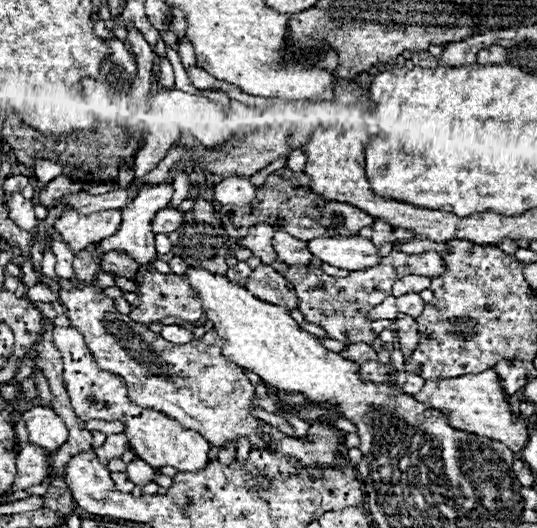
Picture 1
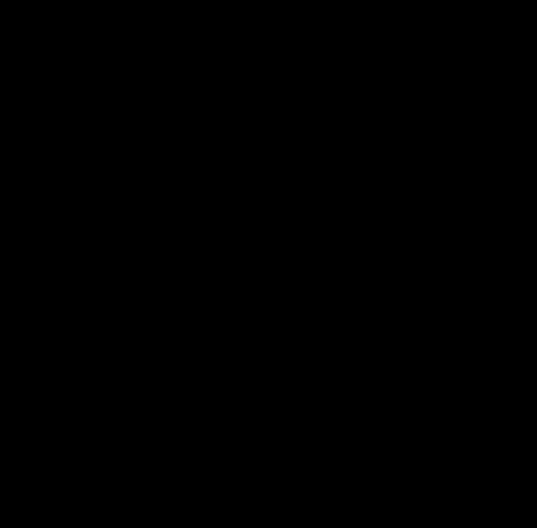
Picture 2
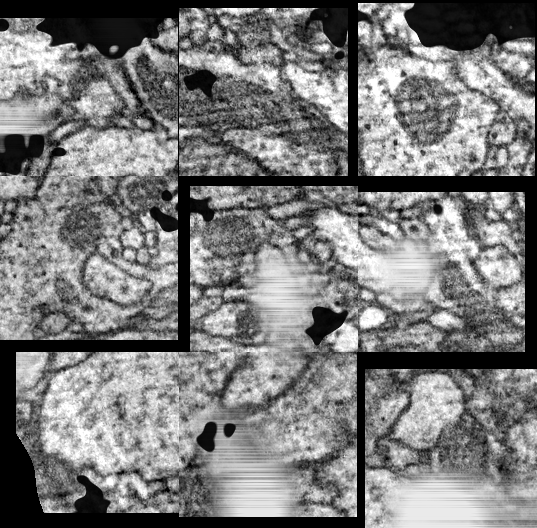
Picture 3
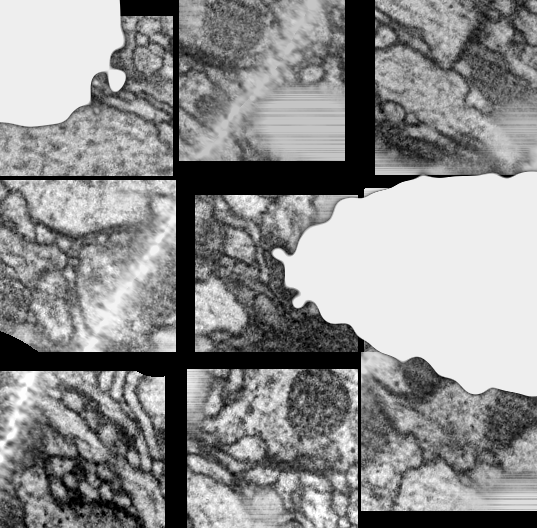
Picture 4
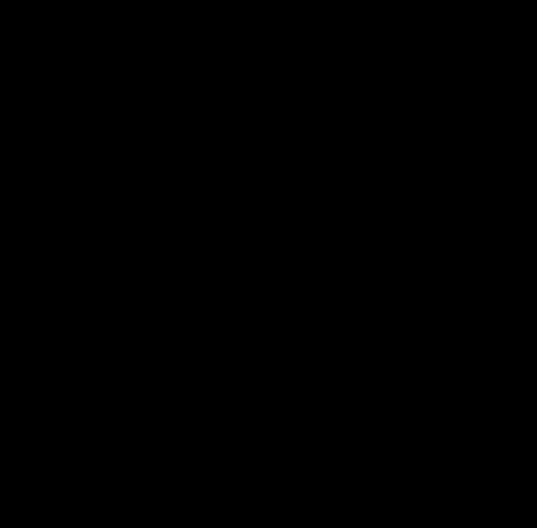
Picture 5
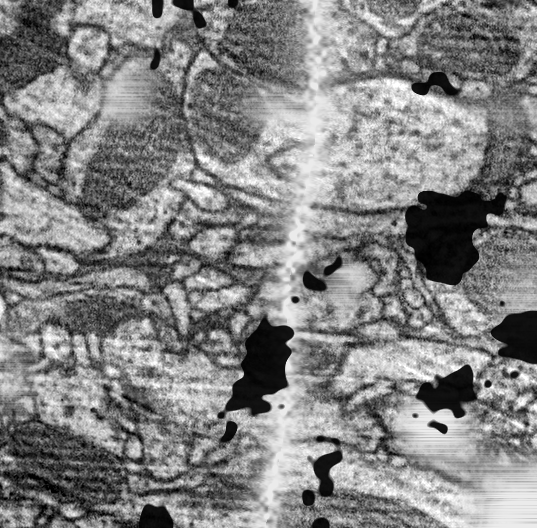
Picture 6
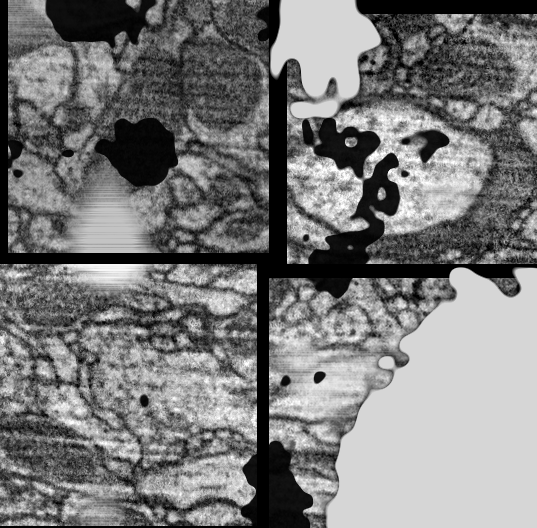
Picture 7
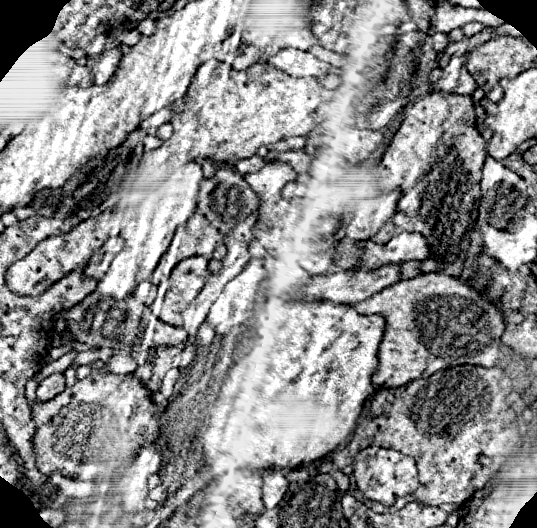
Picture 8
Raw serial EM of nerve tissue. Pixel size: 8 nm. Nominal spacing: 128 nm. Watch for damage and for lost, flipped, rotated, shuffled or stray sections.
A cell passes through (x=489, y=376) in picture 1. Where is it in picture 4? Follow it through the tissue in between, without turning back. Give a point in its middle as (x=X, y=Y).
(x=402, y=74)

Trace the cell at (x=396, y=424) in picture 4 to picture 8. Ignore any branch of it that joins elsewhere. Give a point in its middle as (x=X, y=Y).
(x=433, y=159)

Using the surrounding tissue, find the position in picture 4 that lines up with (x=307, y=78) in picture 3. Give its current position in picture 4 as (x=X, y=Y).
(x=45, y=491)

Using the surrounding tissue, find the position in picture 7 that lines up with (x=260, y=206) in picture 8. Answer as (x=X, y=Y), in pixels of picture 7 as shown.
(x=210, y=312)

